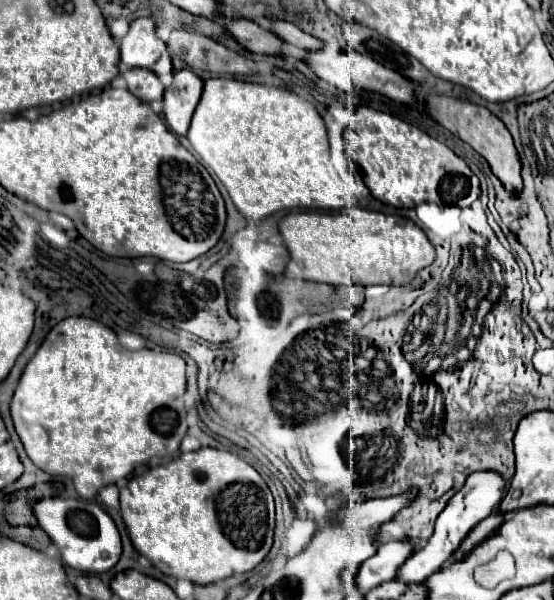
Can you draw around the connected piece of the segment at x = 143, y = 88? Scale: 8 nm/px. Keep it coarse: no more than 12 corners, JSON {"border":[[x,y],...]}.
{"border":[[148,69],[122,77],[140,101],[162,99],[164,85]]}

